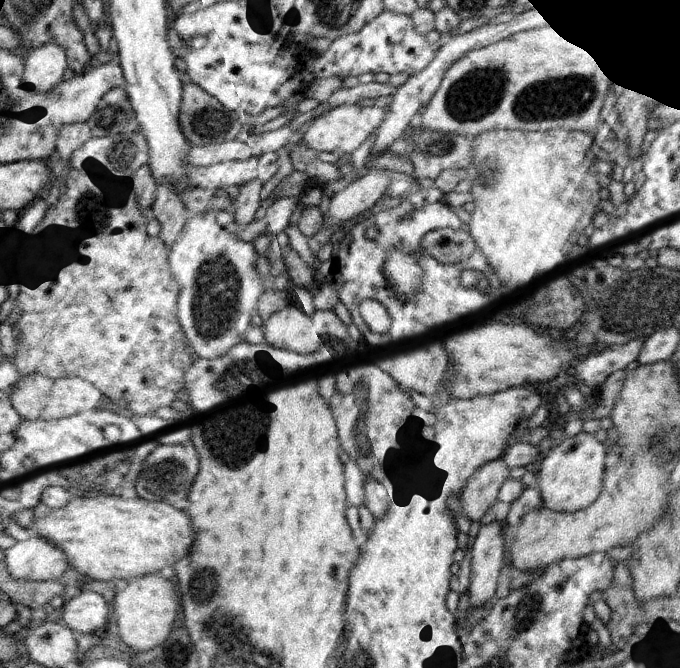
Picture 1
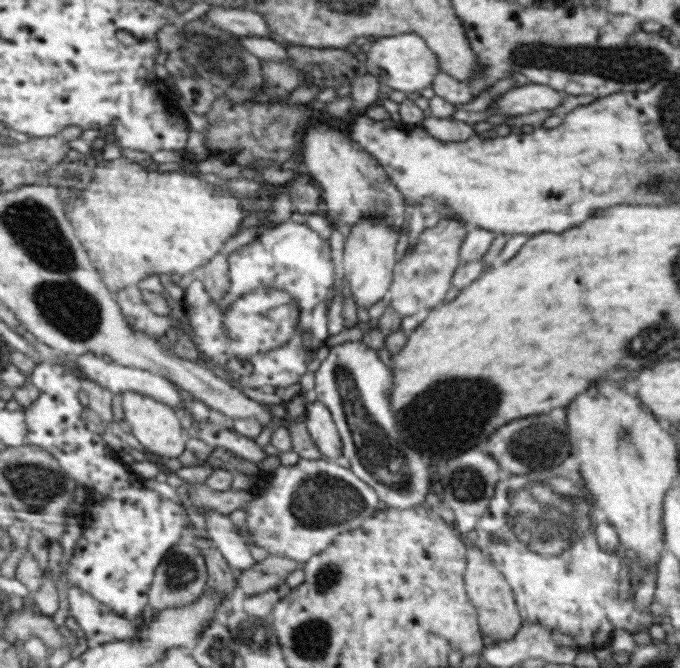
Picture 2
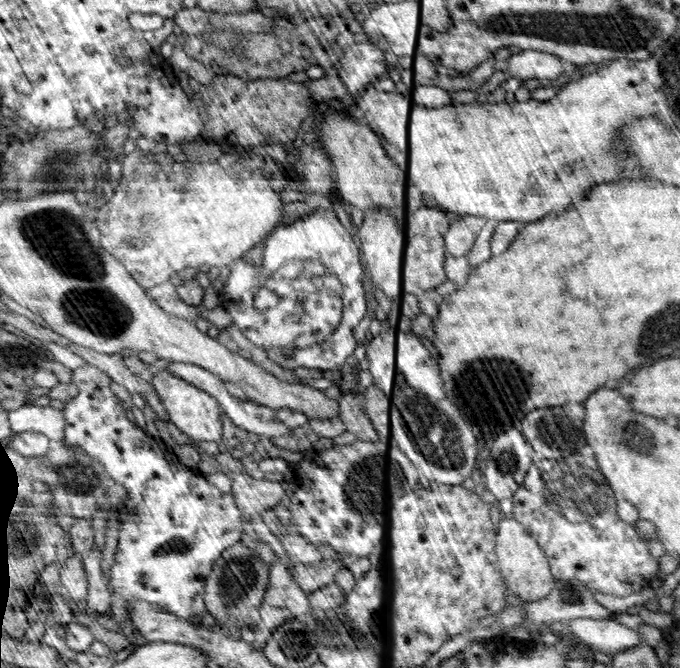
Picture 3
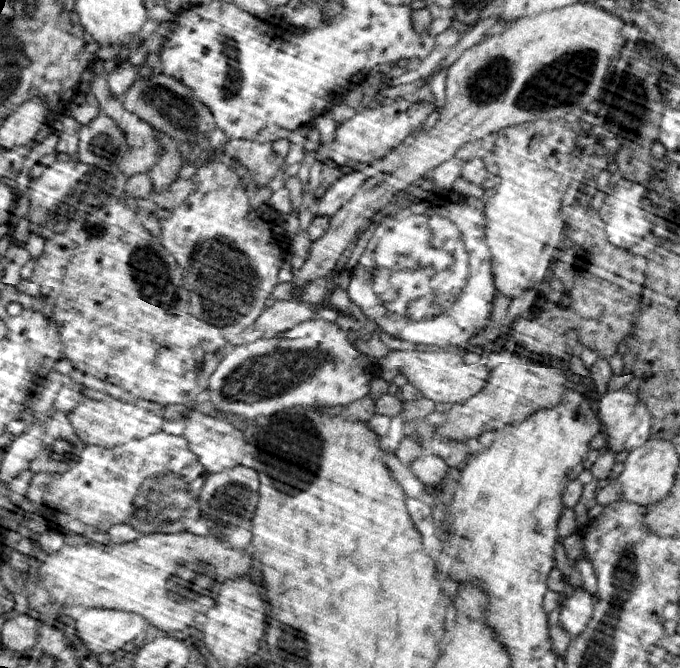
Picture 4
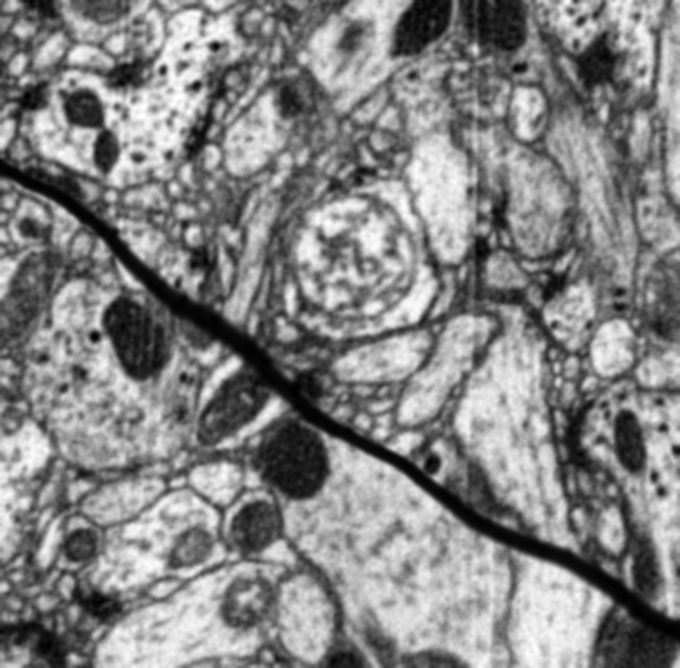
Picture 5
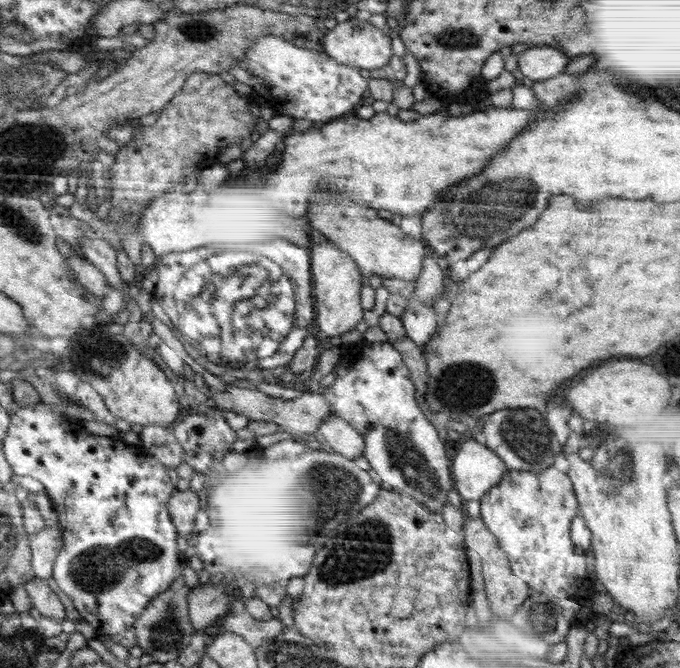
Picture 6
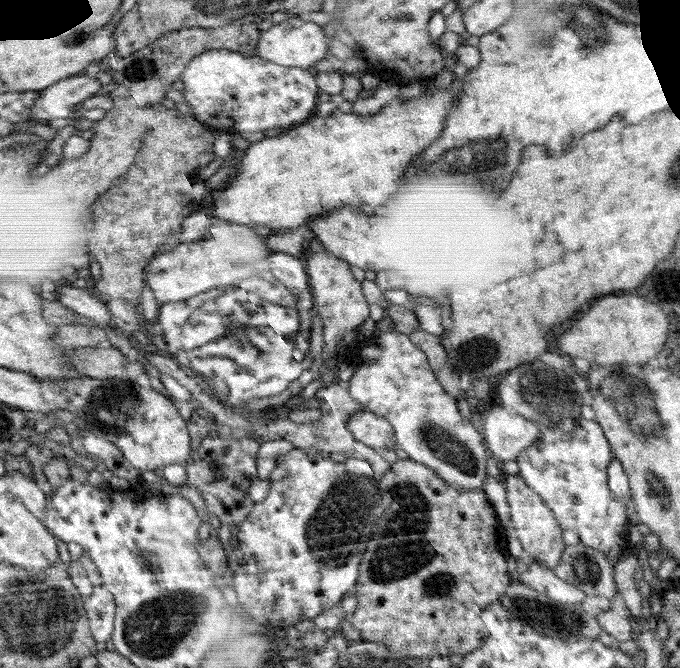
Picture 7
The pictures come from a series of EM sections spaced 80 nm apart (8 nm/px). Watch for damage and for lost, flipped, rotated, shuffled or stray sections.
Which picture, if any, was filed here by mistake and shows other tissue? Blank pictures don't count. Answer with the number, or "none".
none

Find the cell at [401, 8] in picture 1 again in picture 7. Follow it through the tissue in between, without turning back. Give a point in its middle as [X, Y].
[24, 488]

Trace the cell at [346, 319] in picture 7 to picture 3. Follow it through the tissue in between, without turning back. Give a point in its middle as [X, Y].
[385, 250]

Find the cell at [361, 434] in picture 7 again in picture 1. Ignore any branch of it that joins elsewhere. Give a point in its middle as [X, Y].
[296, 329]

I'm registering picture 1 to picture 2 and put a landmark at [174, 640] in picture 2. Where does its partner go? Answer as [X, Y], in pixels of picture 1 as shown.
[141, 81]

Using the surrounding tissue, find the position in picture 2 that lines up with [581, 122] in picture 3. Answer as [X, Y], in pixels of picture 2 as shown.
[583, 146]

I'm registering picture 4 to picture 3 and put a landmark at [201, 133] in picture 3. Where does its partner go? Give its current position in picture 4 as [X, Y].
[603, 242]

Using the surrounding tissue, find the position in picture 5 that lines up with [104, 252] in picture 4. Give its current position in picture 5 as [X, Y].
[78, 325]

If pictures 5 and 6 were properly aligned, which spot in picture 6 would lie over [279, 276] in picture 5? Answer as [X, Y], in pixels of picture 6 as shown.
[254, 371]

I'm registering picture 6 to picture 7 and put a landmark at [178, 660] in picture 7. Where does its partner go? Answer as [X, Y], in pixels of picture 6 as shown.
[116, 605]

